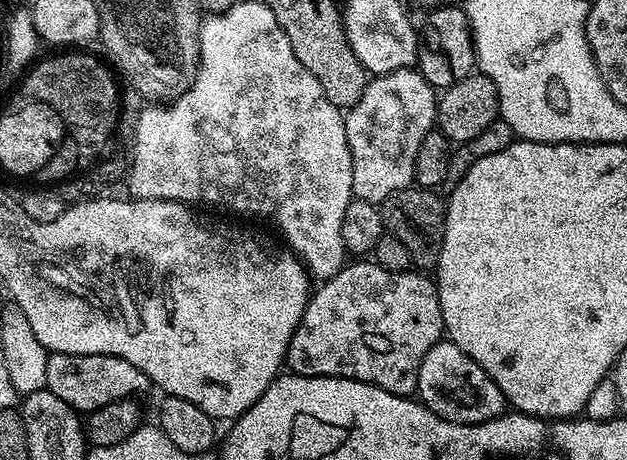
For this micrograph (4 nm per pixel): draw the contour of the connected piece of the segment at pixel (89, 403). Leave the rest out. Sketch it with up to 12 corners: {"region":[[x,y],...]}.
{"region":[[49,353],[45,391],[79,414],[141,397],[149,378],[108,354]]}

